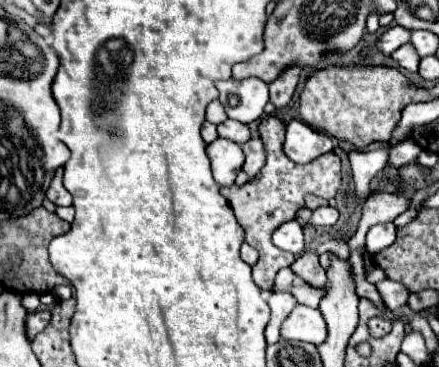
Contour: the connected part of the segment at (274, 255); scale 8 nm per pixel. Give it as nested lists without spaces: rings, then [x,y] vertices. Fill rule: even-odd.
[[[269,115],[261,121],[259,133],[261,133],[261,139],[263,139],[265,149],[267,149],[267,163],[257,173],[257,177],[249,179],[245,185],[221,187],[221,193],[229,201],[237,223],[243,227],[245,241],[251,247],[255,247],[259,253],[259,261],[253,267],[253,279],[255,279],[257,287],[261,291],[271,291],[277,271],[283,267],[291,267],[291,263],[295,261],[293,253],[281,251],[271,243],[273,229],[277,229],[285,221],[295,219],[297,209],[301,205],[305,205],[303,199],[307,193],[313,193],[313,195],[323,197],[323,199],[335,197],[335,193],[341,185],[341,161],[335,153],[325,153],[307,165],[299,165],[299,163],[289,161],[289,157],[285,157],[285,153],[281,149],[283,141],[285,141],[285,123],[273,115]]]

